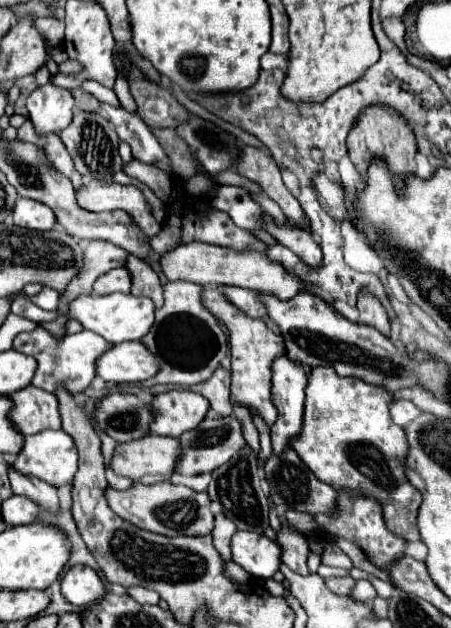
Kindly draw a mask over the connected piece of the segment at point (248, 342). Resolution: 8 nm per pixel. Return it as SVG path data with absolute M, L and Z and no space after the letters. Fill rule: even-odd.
M204 287L204 307L220 319L220 323L226 325L230 333L230 345L232 345L232 401L244 403L246 407L254 407L260 411L260 415L266 419L268 425L274 425L278 411L270 399L270 387L272 387L272 363L274 359L286 355L286 345L282 335L276 335L266 327L262 319L252 319L244 315L238 307L228 303L224 295L216 287Z

